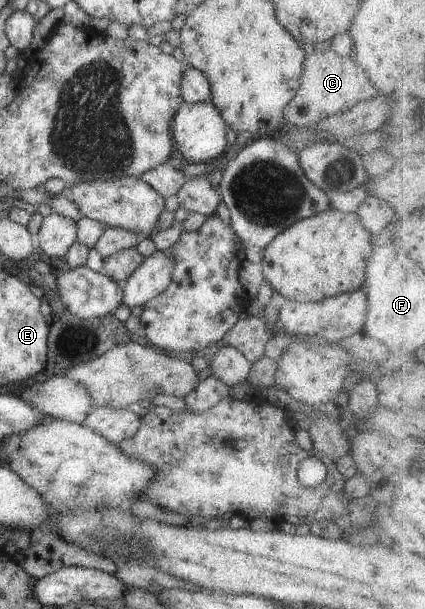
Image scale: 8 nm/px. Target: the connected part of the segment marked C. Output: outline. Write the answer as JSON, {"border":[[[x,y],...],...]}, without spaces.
{"border":[[[329,50],[313,51],[307,54],[303,62],[301,74],[302,84],[295,97],[283,108],[283,127],[310,126],[322,122],[326,117],[344,112],[359,102],[376,97],[379,92],[370,84],[366,72],[358,66],[349,56],[343,57]]]}

